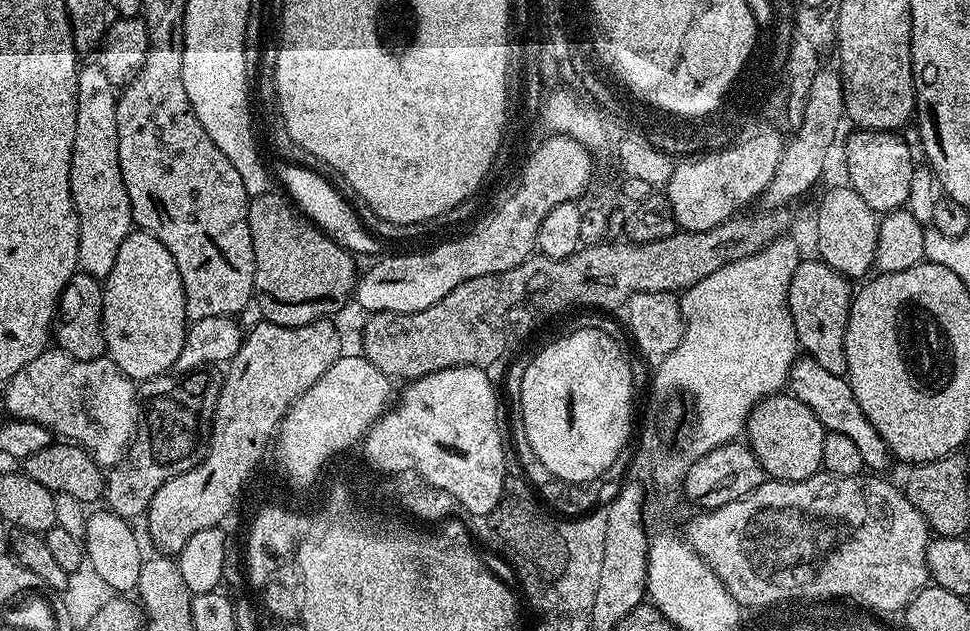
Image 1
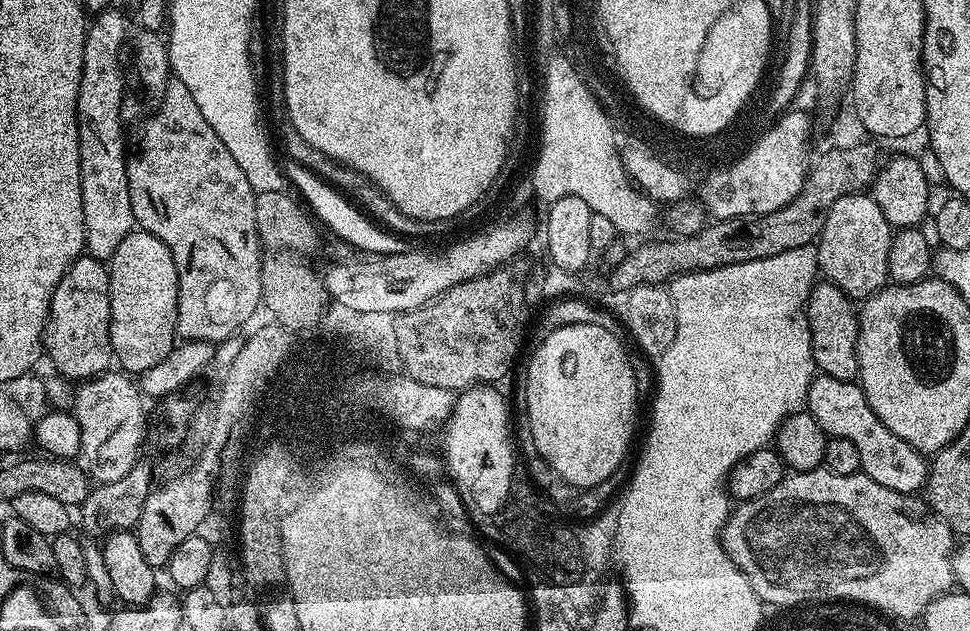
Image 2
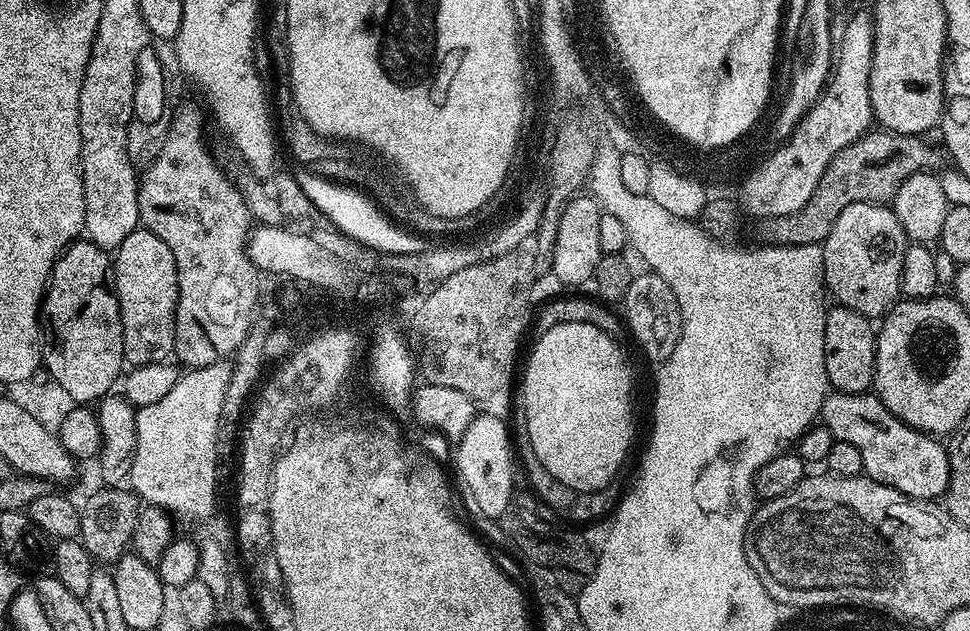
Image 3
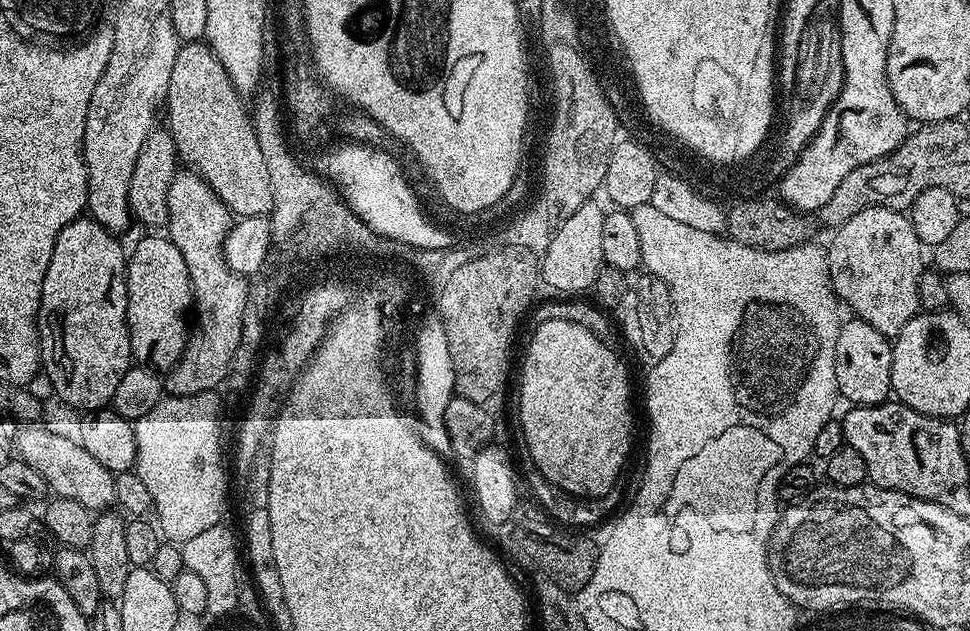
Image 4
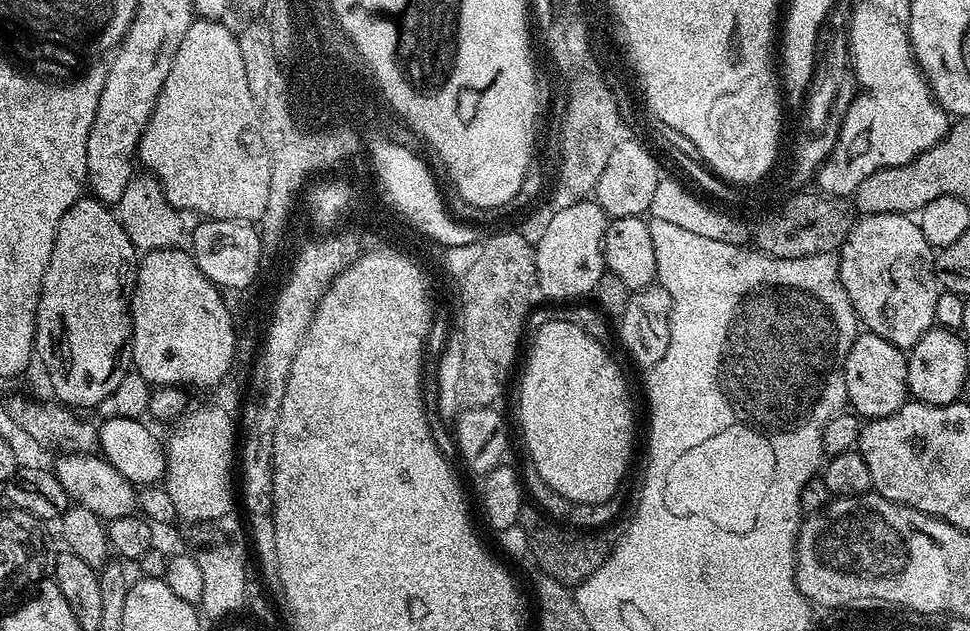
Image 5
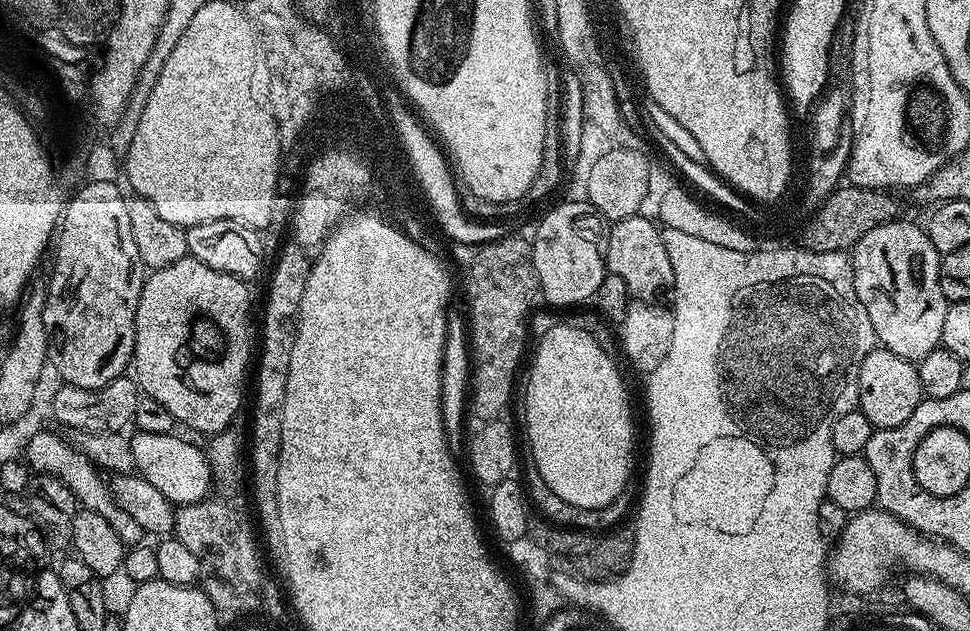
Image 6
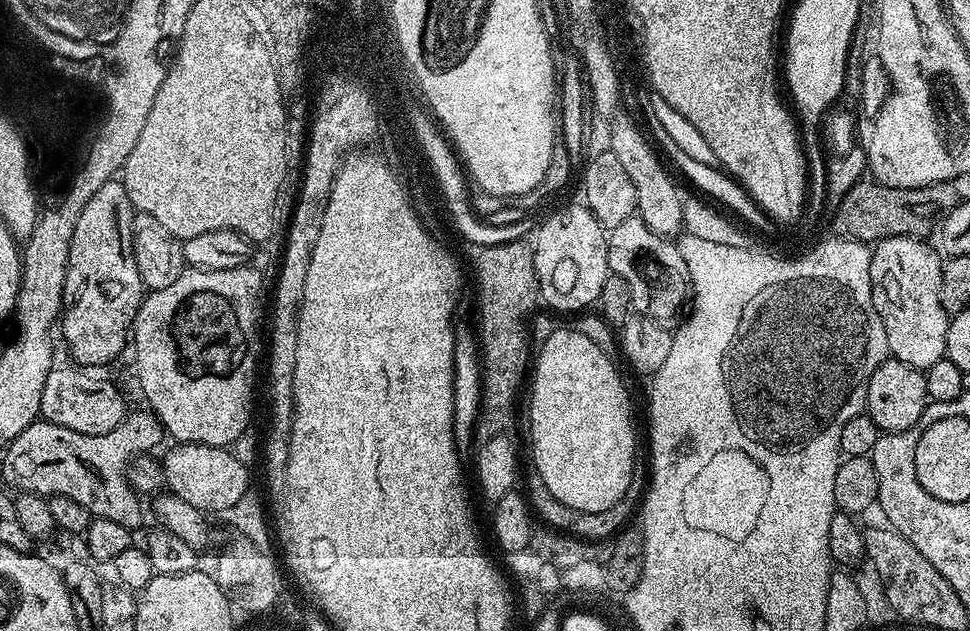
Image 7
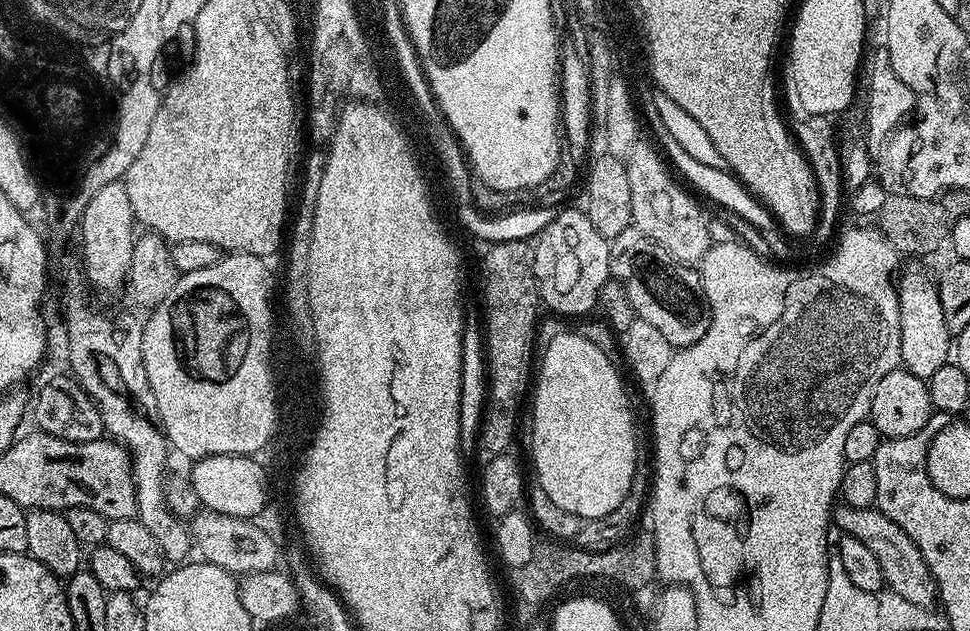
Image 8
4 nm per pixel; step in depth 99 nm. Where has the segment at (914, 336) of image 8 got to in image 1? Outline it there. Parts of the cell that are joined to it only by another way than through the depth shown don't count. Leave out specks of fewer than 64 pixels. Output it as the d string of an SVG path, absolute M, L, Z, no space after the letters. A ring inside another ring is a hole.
M850 186L832 188L816 208L816 248L819 259L849 278L873 271L878 246L878 214ZM869 271L869 272L868 272ZM868 272L868 273L867 273Z

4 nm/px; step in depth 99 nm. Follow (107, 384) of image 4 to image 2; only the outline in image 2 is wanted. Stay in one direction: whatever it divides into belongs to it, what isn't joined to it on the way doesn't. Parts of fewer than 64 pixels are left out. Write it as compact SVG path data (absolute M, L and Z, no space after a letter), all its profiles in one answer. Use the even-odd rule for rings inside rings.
M81 254L66 270L52 295L48 307L48 320L44 323L46 356L68 380L83 382L109 371L114 357L110 342L110 282L105 261Z

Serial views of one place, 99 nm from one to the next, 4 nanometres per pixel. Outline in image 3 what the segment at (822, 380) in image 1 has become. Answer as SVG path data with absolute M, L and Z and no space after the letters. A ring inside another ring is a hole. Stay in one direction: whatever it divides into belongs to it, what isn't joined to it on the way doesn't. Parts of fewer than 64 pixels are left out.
M829 391L822 402L819 419L830 430L833 440L850 442L850 446L858 449L858 454L862 454L863 475L874 482L882 482L921 502L939 501L947 492L950 478L947 447L937 437L902 423L882 406L876 395Z

